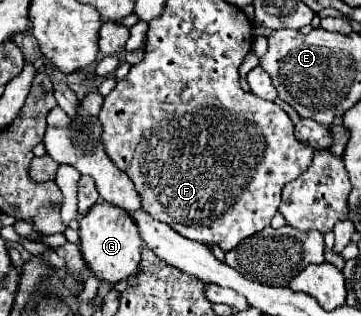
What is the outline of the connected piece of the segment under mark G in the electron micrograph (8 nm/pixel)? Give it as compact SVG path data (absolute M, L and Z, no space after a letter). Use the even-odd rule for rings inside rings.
M108 201L92 205L92 209L82 217L80 221L80 249L88 263L88 267L94 271L96 277L108 283L118 283L126 279L128 275L138 271L138 263L142 259L142 237L138 231L138 225L128 213Z

